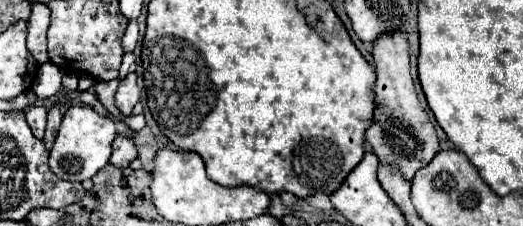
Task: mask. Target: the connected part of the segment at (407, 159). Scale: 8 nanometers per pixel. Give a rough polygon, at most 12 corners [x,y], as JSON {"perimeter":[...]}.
{"perimeter":[[406,33],[374,43],[366,141],[406,181],[438,153]]}

